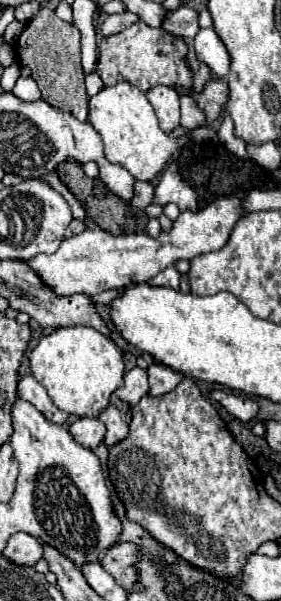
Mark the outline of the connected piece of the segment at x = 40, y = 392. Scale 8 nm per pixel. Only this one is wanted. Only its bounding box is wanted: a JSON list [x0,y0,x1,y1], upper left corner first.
[18,375,70,425]

